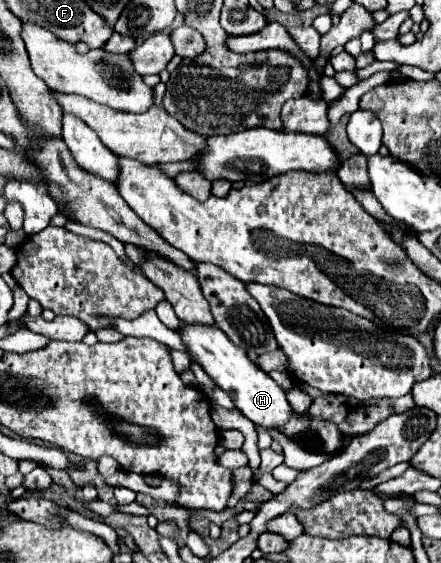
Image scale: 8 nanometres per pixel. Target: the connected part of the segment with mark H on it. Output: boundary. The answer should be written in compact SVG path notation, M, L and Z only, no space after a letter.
M181 321L179 325L179 337L185 345L185 353L189 355L191 363L201 365L201 369L213 379L213 383L217 387L221 387L223 391L227 391L233 399L233 405L247 417L251 419L255 425L261 425L265 429L279 429L289 437L297 437L301 433L305 433L307 429L313 429L319 437L317 445L321 445L319 449L325 453L337 453L343 445L341 437L337 437L337 429L333 429L333 425L325 425L323 421L317 421L313 417L309 417L307 413L303 415L295 415L291 411L291 405L285 399L283 389L265 373L261 371L249 357L247 353L233 345L233 341L229 341L229 337L217 329L217 325L203 325L203 323L185 323Z

